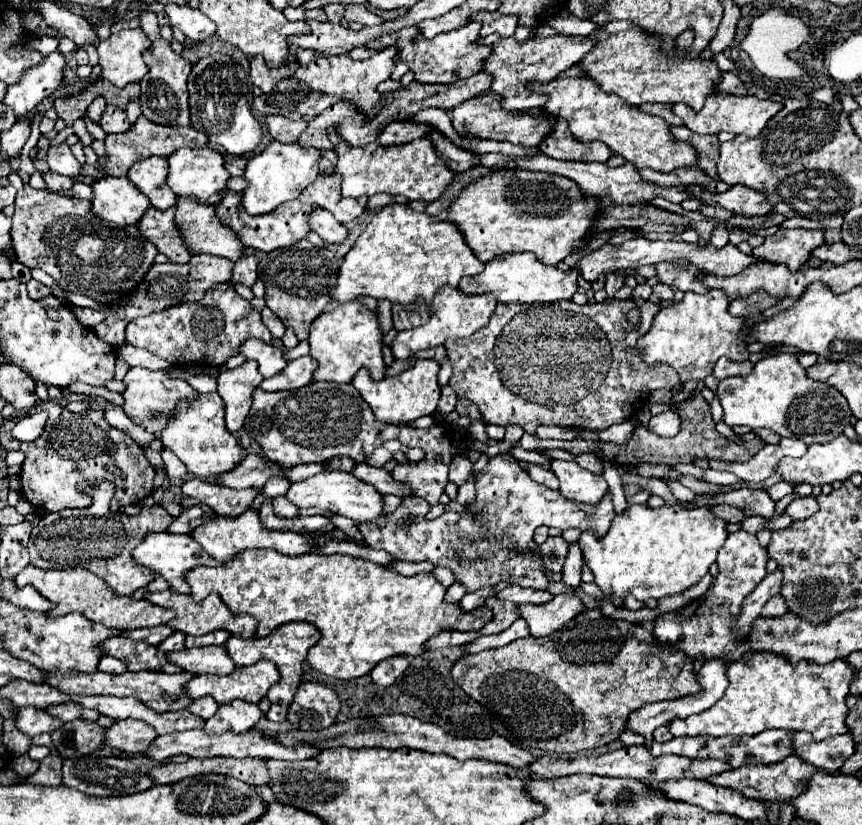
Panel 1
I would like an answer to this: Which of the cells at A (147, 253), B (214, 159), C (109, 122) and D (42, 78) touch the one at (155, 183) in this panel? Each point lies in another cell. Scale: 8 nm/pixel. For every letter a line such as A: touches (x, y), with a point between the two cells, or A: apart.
A: apart
B: touches (165, 178)
C: apart
D: apart

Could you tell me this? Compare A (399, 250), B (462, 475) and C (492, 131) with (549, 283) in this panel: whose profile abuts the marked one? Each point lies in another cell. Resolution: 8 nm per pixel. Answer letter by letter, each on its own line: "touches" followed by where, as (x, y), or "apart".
A: touches (474, 275)
B: apart
C: apart

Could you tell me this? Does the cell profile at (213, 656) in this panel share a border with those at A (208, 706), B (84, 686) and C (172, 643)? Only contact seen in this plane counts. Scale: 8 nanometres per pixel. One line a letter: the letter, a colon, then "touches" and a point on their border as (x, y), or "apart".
A: apart
B: touches (188, 671)
C: touches (176, 651)

